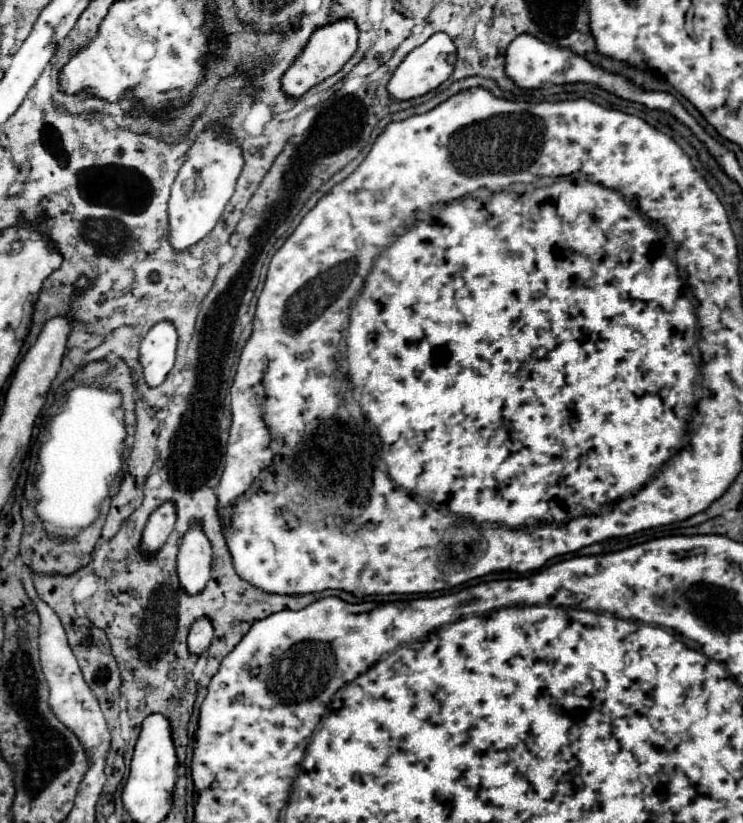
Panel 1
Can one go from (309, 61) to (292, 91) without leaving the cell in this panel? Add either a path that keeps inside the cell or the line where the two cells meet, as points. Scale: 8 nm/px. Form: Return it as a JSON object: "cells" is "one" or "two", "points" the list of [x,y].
{"cells":"one","points":[[311,71],[291,81]]}

